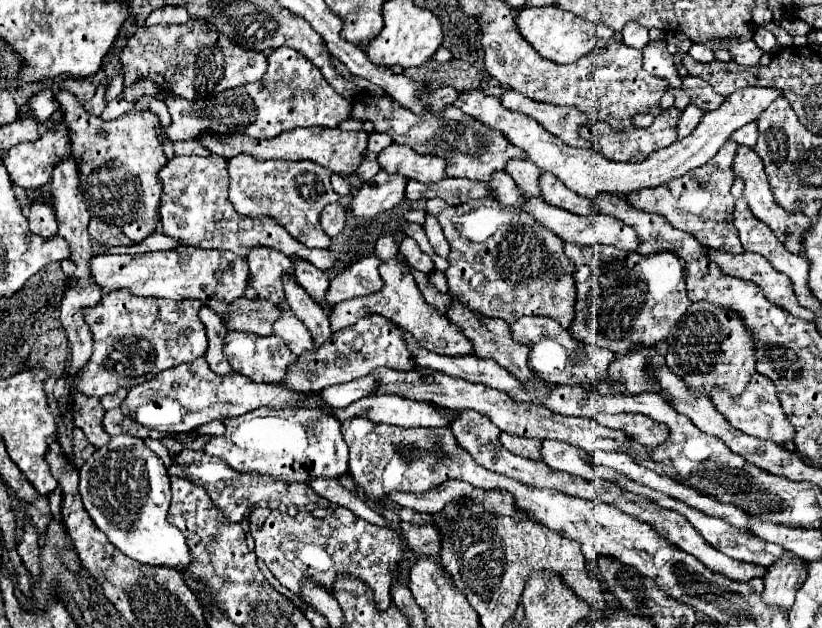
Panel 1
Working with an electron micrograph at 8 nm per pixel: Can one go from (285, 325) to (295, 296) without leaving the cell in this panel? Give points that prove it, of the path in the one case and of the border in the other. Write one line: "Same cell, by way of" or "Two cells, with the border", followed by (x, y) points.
Two cells, with the border (285, 300), (290, 305), (292, 312), (304, 323), (317, 347)

